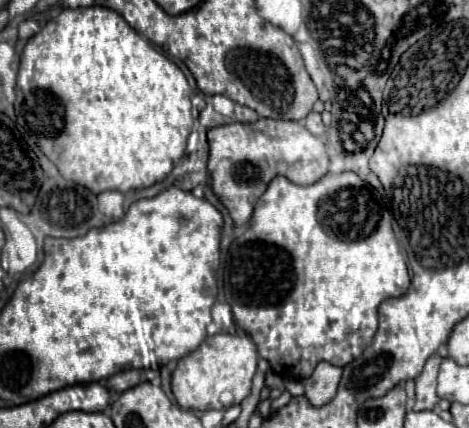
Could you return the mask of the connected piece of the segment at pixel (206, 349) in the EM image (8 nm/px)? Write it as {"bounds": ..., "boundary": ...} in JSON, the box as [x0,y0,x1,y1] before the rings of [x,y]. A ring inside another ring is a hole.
{"bounds":[171,334,257,410],"boundary":[[[213,334],[207,336],[201,346],[181,358],[177,368],[173,370],[171,386],[173,396],[181,408],[187,410],[223,410],[219,402],[221,392],[233,392],[233,404],[241,404],[243,398],[251,394],[251,380],[257,370],[257,346],[249,336],[233,336],[233,334]]]}

